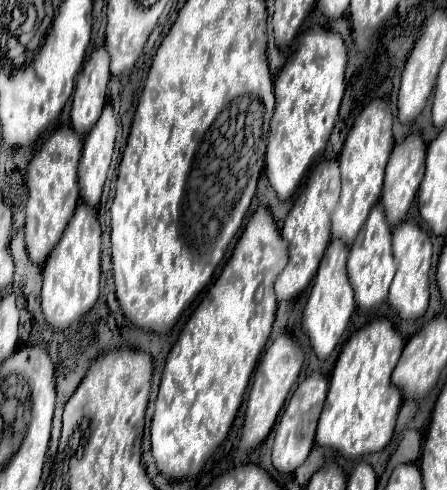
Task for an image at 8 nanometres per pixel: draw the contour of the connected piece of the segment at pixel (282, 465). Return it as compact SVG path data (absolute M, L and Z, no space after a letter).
M314 372L312 376L308 376L294 390L294 394L288 400L284 414L280 416L280 422L276 426L276 438L274 438L274 448L272 448L272 464L278 472L292 474L308 458L308 454L314 446L316 424L318 424L318 418L320 418L320 412L322 412L322 406L326 400L326 392L328 392L328 380L320 372Z

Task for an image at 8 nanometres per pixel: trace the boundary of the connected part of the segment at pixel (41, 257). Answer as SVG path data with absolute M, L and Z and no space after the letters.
M64 126L44 142L40 152L36 152L28 164L26 184L30 192L26 204L24 236L26 236L28 256L38 266L44 264L52 248L58 244L64 228L68 226L68 220L72 218L72 212L76 210L76 196L80 196L76 168L78 168L82 144L84 144L82 138L70 126Z

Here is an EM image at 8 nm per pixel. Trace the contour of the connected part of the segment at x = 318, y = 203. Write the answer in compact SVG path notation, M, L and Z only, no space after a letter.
M324 160L320 162L308 176L308 182L300 196L296 198L292 210L286 216L286 222L280 230L282 238L288 242L290 250L290 262L288 266L278 274L274 288L278 302L288 302L294 296L298 296L314 278L318 264L324 256L326 246L330 244L330 214L332 208L336 208L340 198L340 170L336 160Z

